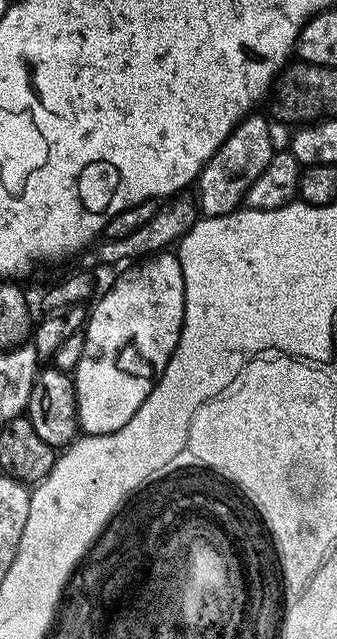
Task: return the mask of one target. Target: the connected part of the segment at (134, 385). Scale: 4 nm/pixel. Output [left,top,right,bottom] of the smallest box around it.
[74,251,184,436]

